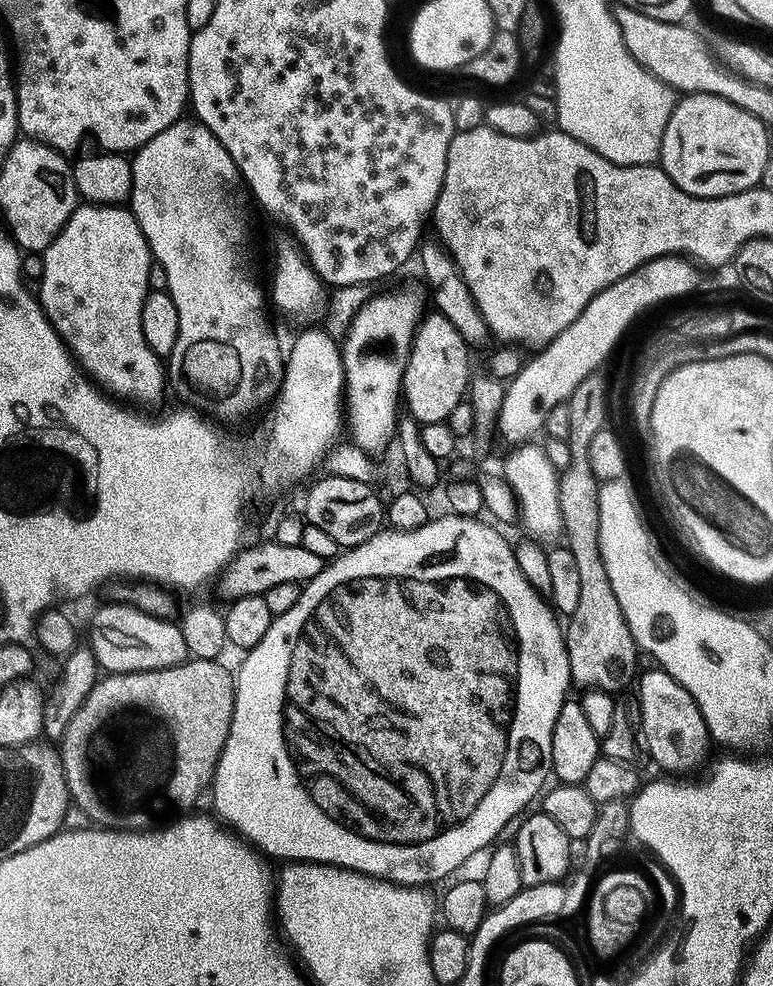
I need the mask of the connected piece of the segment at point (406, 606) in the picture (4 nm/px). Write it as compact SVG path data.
M447 515L440 516L437 520L436 517L429 519L427 524L416 529L406 529L404 531L382 530L378 534L374 534L374 538L362 542L356 548L347 549L343 554L337 556L335 560L325 563L324 569L313 580L308 581L307 584L301 587L298 602L290 607L290 610L286 611L286 613L275 617L269 630L263 635L262 640L243 653L244 661L241 662L240 669L235 669L234 672L236 697L234 698L234 714L230 722L230 734L226 738L220 761L216 767L216 778L210 785L210 797L212 796L212 804L216 807L217 813L215 812L215 815L235 835L243 838L252 845L255 851L265 857L271 858L273 861L275 861L274 859L280 860L279 862L333 864L339 868L349 868L379 880L389 880L392 884L429 886L428 884L434 883L435 880L445 879L444 881L447 881L449 879L447 876L451 872L458 871L475 852L482 851L484 847L487 849L496 840L494 839L495 836L512 819L515 821L525 811L523 808L536 795L536 799L541 795L542 789L545 787L544 779L549 779L552 770L554 722L558 718L558 710L562 710L565 699L569 695L568 688L570 689L572 684L570 662L568 661L568 651L564 645L561 621L558 619L557 613L550 607L549 601L545 597L538 595L530 586L530 582L526 582L526 574L522 574L522 570L518 566L513 545L508 545L507 538L498 529L491 528L491 526L496 526L491 523L488 523L489 525L483 524L482 519L475 516Z

